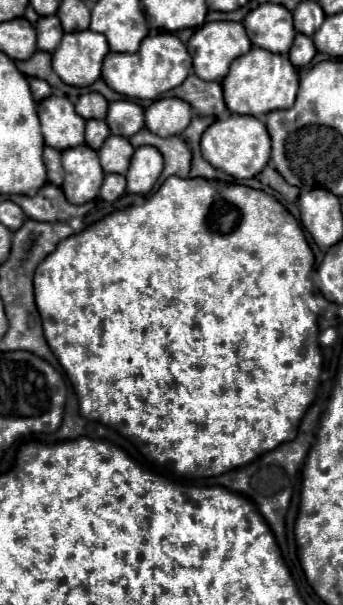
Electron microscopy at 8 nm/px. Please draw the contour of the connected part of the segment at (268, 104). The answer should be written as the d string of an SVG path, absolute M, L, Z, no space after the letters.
M252 47L248 55L242 55L230 63L230 71L222 81L222 89L226 107L232 113L262 117L270 111L292 107L298 91L298 71L292 67L292 63L288 63L286 55L272 55L270 51Z

